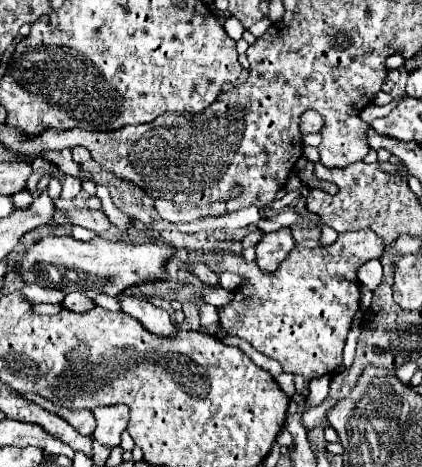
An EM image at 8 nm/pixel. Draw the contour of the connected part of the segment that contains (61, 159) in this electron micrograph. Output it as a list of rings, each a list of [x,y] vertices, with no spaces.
[[[62,149],[62,151],[50,151],[50,153],[44,153],[42,157],[50,159],[54,165],[58,165],[64,173],[70,173],[74,177],[80,177],[84,179],[84,171],[82,171],[82,165],[78,165],[74,159],[72,159],[72,151],[70,149]]]

